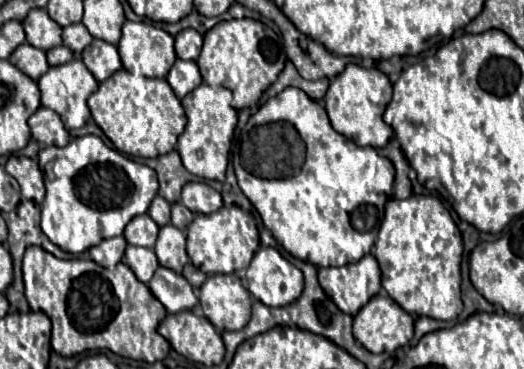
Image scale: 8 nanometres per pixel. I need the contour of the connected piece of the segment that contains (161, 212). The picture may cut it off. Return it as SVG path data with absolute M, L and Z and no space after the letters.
M156 196L148 208L148 214L158 226L166 226L170 222L170 204L162 196Z

